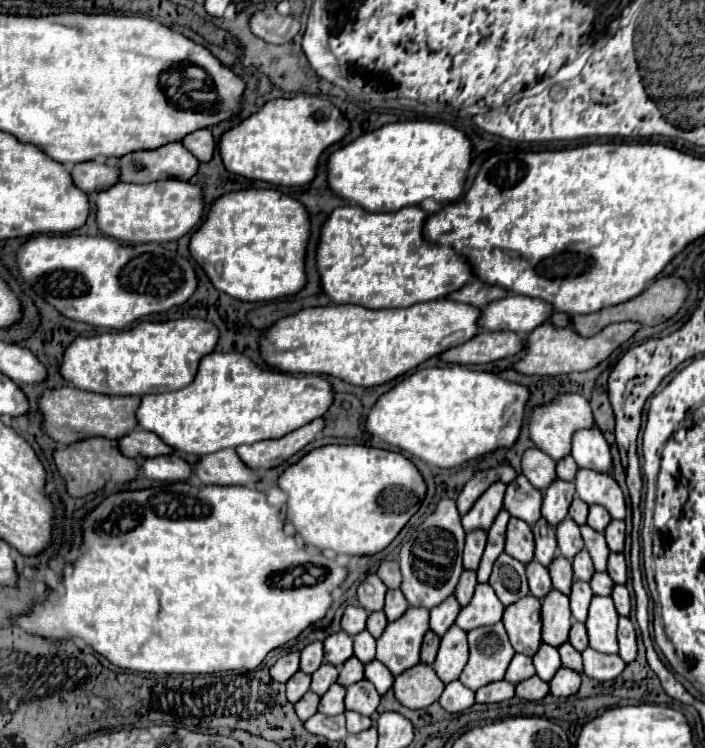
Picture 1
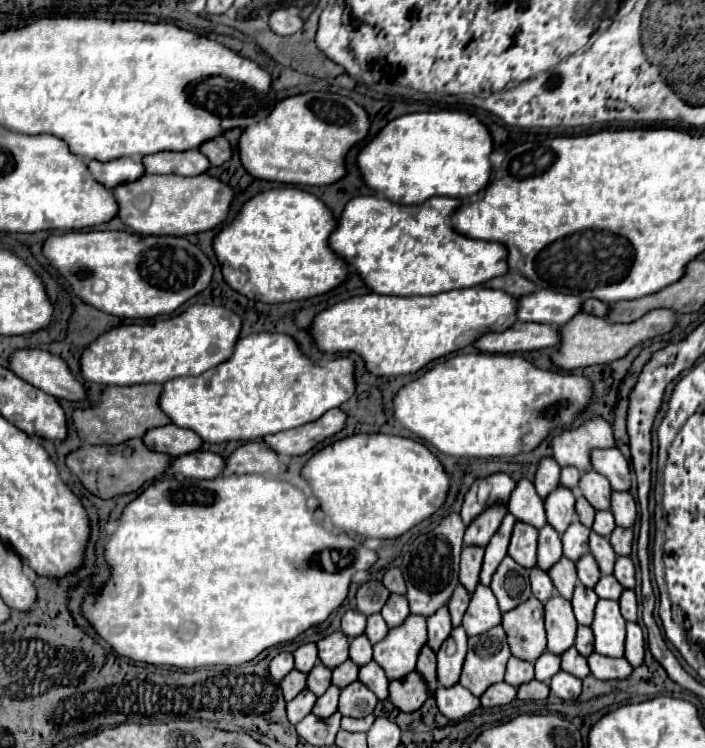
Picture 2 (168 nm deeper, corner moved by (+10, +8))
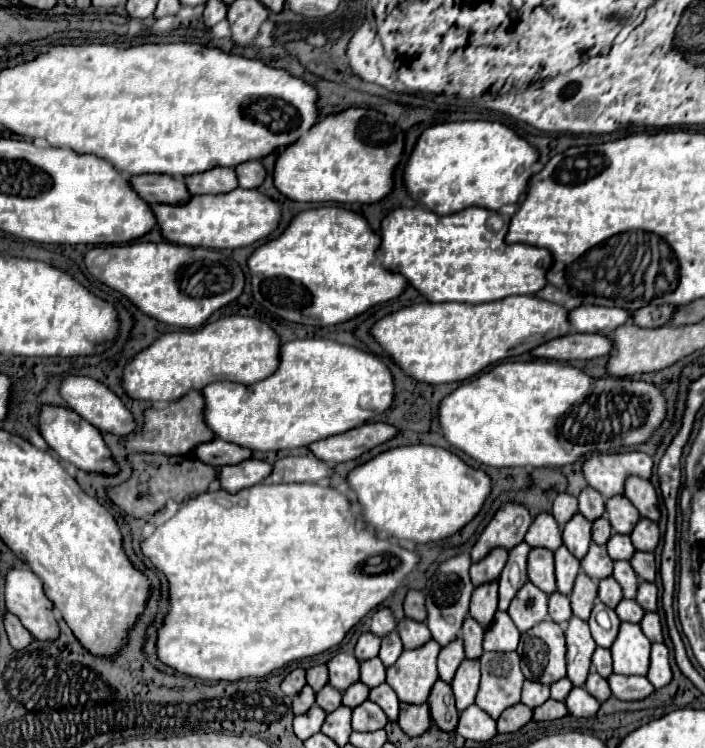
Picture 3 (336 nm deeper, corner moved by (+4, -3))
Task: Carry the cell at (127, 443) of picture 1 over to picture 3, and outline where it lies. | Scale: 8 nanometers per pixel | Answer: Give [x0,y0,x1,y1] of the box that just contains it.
[194,438,252,468]

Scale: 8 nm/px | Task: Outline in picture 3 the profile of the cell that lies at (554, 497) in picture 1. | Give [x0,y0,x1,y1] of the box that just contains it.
[562,516,592,560]

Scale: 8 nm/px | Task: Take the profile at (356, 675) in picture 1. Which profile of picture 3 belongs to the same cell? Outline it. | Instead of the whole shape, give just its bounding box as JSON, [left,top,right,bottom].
[342,682,370,708]

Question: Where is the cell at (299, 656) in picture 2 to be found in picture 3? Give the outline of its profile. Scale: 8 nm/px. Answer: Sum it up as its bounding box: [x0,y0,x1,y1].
[306,664,328,692]

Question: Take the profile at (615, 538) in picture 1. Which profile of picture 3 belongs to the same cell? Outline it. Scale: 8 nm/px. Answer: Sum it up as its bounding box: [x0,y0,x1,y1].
[630,552,658,582]

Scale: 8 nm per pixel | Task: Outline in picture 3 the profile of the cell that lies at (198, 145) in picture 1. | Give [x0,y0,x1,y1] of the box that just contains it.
[236,160,268,188]

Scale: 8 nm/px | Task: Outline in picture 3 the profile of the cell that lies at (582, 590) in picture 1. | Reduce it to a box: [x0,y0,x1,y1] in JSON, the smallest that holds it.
[588,608,620,648]

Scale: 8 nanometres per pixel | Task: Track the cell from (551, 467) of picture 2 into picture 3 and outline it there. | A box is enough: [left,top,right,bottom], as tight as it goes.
[552,494,578,528]

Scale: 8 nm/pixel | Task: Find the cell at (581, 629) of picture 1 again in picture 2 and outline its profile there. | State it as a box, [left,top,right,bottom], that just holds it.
[574,625,594,657]

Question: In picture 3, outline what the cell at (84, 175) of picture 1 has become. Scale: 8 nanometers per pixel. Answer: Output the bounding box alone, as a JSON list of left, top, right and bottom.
[132,176,192,204]

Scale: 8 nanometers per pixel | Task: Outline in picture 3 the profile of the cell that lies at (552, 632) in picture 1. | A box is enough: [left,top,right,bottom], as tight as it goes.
[566,616,596,686]

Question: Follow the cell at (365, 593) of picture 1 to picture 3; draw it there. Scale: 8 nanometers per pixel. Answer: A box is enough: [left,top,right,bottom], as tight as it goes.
[370,608,396,638]

